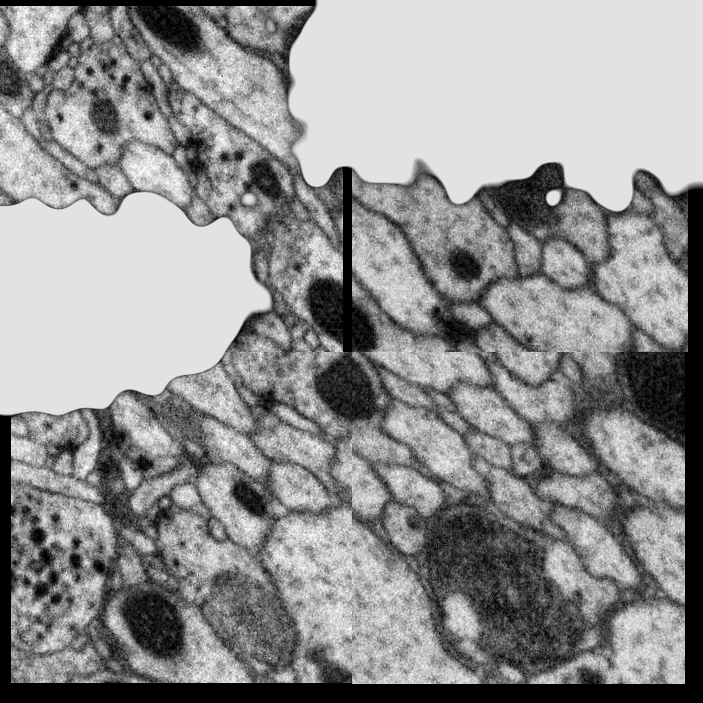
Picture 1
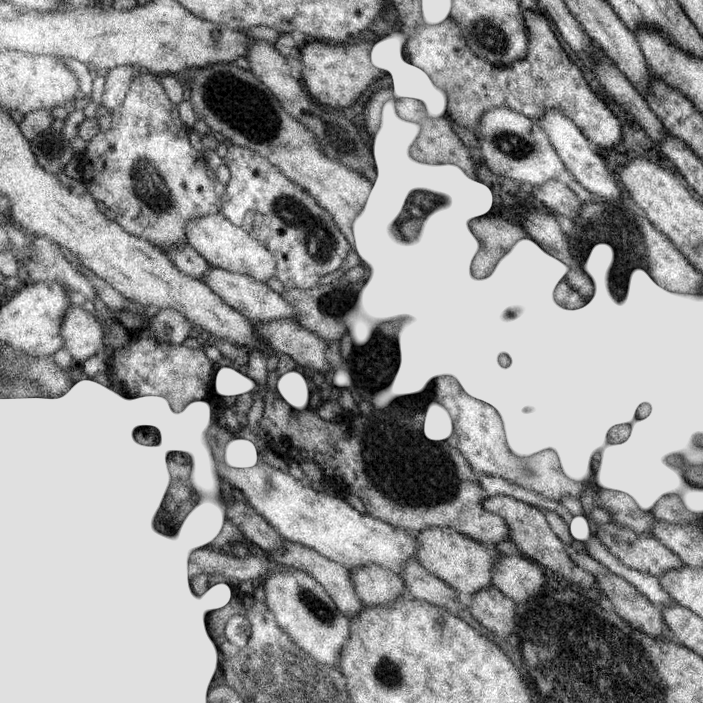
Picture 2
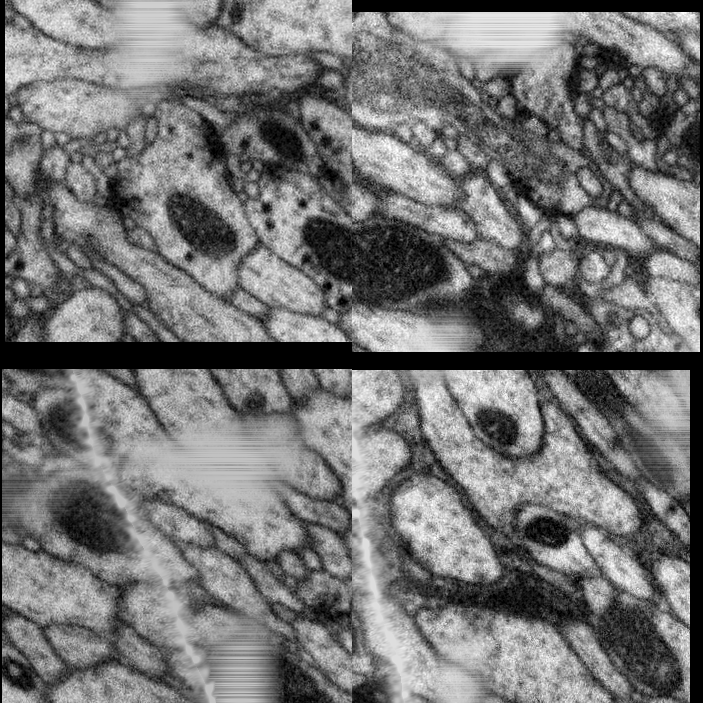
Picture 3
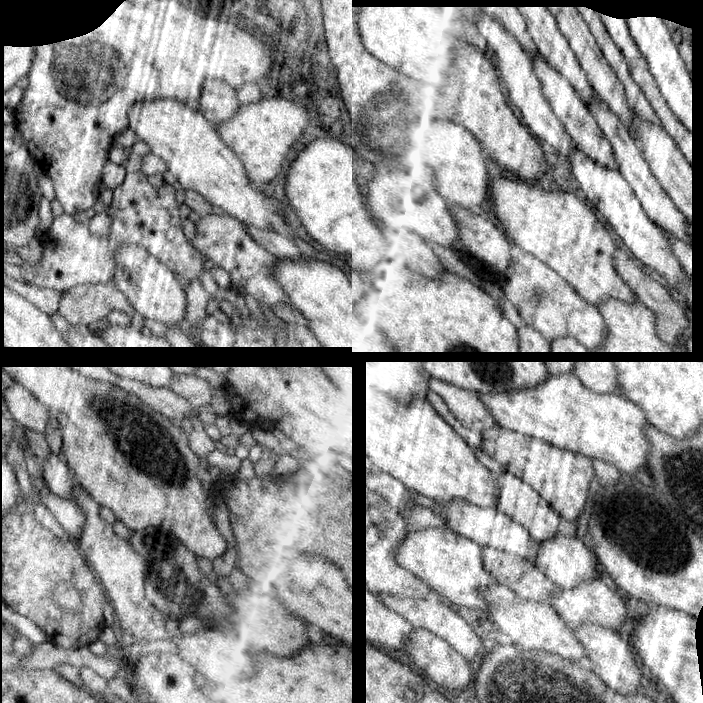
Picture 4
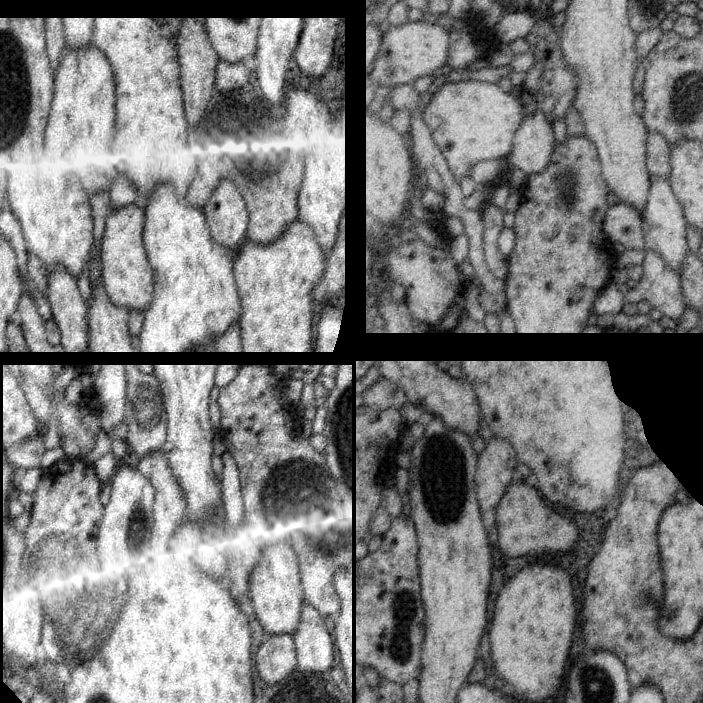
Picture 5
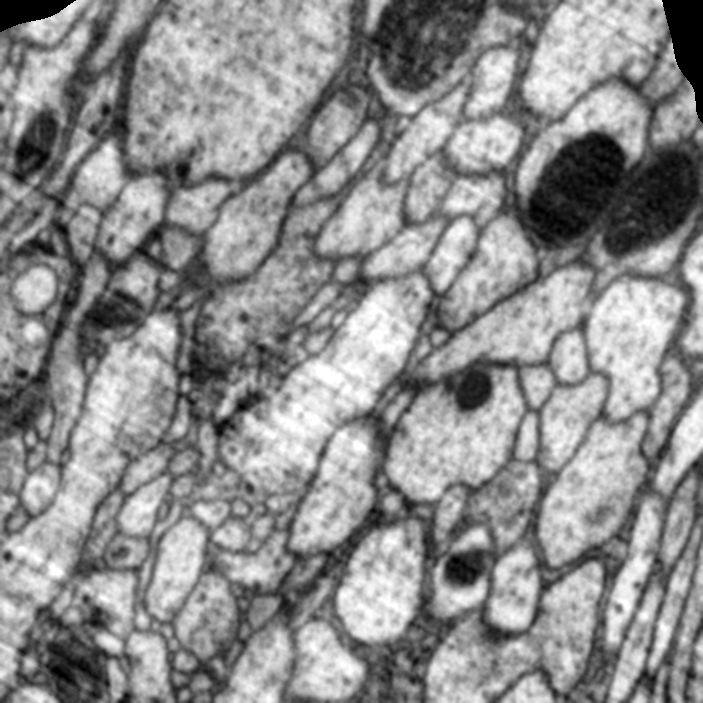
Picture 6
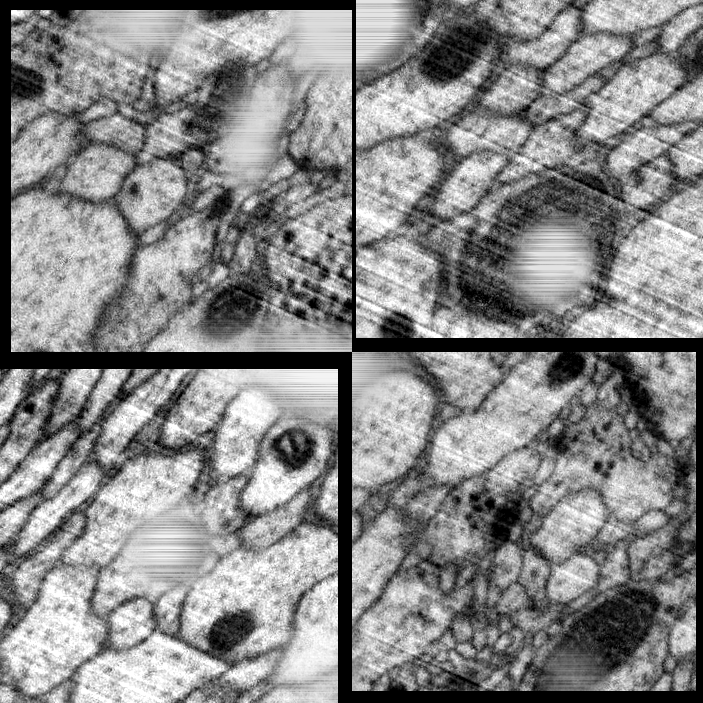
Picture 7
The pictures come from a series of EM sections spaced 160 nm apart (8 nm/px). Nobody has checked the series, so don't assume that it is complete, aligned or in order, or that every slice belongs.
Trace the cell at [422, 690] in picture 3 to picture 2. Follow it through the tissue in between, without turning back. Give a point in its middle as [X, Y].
[233, 102]

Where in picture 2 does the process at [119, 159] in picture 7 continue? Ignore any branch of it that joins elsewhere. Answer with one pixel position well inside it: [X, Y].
[377, 586]

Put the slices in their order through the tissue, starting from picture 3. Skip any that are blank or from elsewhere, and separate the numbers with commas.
3, 2, 5, 1, 7, 4, 6

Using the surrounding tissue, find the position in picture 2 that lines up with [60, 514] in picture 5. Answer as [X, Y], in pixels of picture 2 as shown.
[237, 635]

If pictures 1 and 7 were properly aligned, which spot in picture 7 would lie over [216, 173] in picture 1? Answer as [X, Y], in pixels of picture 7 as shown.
[490, 533]

